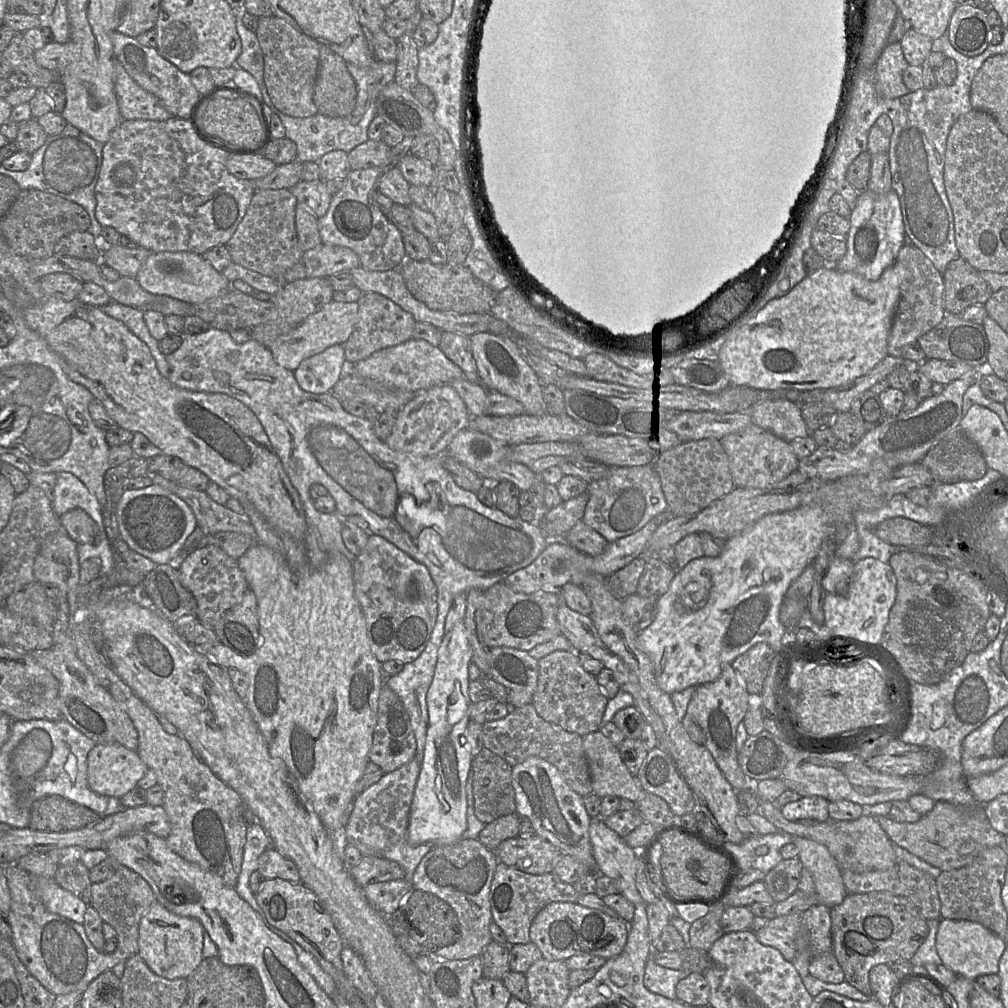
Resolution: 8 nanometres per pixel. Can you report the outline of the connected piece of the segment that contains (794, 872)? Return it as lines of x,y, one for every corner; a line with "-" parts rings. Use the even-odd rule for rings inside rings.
798,857
783,859
765,876
763,882
775,903
782,902
798,889
803,865

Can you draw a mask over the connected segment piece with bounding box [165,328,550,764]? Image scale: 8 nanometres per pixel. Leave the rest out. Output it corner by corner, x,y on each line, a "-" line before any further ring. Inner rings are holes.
209,328
194,335
183,336
181,346
165,356
171,371
169,382
174,386
192,391
221,393
228,395
249,408
261,423
283,468
298,491
303,503
307,531
303,540
296,540
279,533
271,527
256,509
245,509
235,498
230,497
224,505
235,513
244,513
253,525
257,542
280,553
289,567
296,572
312,572
321,568
331,552
339,552
354,562
354,556
345,546
342,538
343,519
335,513
319,512
310,495
313,484
327,488
335,499
336,510
341,516
358,515
369,525
374,535
379,535
416,561
424,564
437,588
437,618
425,649
414,661
404,664
396,675
386,676
385,685
401,699
409,715
416,738
416,755
422,764
428,728
426,695
433,680
438,649
445,635
445,619
456,595
471,589
485,591
492,585
504,581
510,574
530,565
547,547
548,540
536,522
511,518
496,507
487,507
477,498
477,493
459,487
451,474
442,465
442,455
421,457
410,453
394,451
379,440
373,431
373,422
347,413
332,393
313,394
302,390
294,372
278,365
271,351
250,339
238,344
230,332
-
190,371
191,378
183,379
183,373

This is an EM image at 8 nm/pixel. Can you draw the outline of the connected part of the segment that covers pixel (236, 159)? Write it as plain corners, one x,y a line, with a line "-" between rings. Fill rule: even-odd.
227,153
227,170
239,179
255,181
270,174
276,164
264,155

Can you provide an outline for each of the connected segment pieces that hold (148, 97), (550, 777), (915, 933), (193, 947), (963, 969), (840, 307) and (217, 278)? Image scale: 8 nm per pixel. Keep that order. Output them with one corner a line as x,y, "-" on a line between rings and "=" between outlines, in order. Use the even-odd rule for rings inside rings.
115,61
115,93
123,121
158,120
174,117
153,94
142,89
126,72
123,65
=
528,757
512,767
512,786
515,792
515,814
529,819
535,834
549,841
562,854
575,857
596,872
589,837
592,818
583,805
582,797
572,790
558,769
542,758
=
872,891
862,894
848,894
843,902
831,908
832,952
834,953
845,981
865,995
872,995
870,970
878,964
891,965
898,961
910,961
928,936
927,920
918,908
905,896
888,891
=
155,901
139,923
138,955
158,976
169,980
187,979
203,959
204,932
198,919
176,915
=
941,918
936,935
936,949
943,965
958,976
976,980
982,975
998,974
999,961
1006,943
979,923
=
825,265
818,272
806,276
786,295
769,301
753,319
746,324
741,323
729,332
729,339
719,352
718,363
730,380
731,385
747,386
759,390
796,389
802,391
826,390
849,384
859,377
866,375
882,359
888,355
888,338
893,324
893,318
900,300
900,289
897,274
892,265
887,267
876,281
869,281
855,272
840,271
833,265
=
153,252
135,280
139,285
156,296
167,296
184,303
195,305
212,299
230,287
230,282
216,271
201,255
192,252

